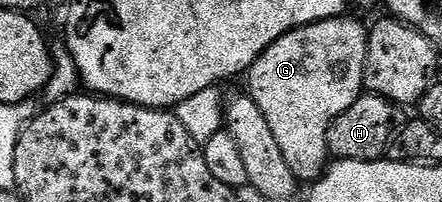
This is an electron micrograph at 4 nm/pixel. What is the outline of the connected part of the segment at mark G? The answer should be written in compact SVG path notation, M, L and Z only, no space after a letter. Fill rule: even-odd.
M349 16L332 17L293 29L287 35L275 39L275 43L271 43L271 47L267 47L267 51L263 51L263 55L259 55L259 59L255 59L255 63L247 70L248 96L252 97L259 111L263 111L263 119L267 119L267 124L275 134L275 143L279 143L279 151L283 151L283 159L287 159L287 167L291 167L301 183L312 183L325 172L331 157L327 143L329 125L336 117L343 115L351 103L360 99L365 89L369 29Z

